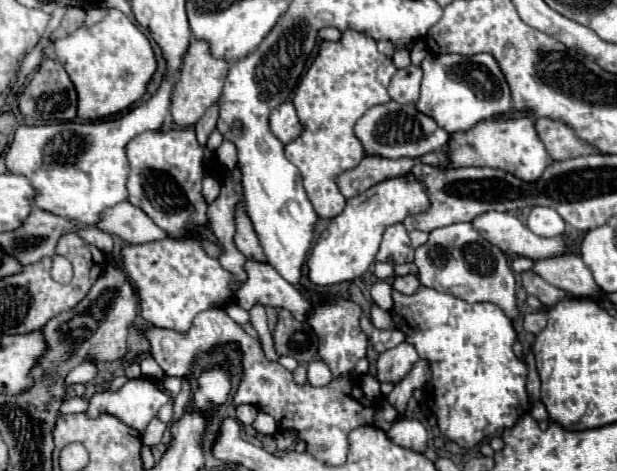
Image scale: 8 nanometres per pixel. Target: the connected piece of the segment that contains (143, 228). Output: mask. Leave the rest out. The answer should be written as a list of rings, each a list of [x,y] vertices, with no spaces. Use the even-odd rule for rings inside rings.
[[[121,202],[113,208],[107,208],[97,226],[129,244],[147,244],[165,238],[165,232],[131,202]]]

